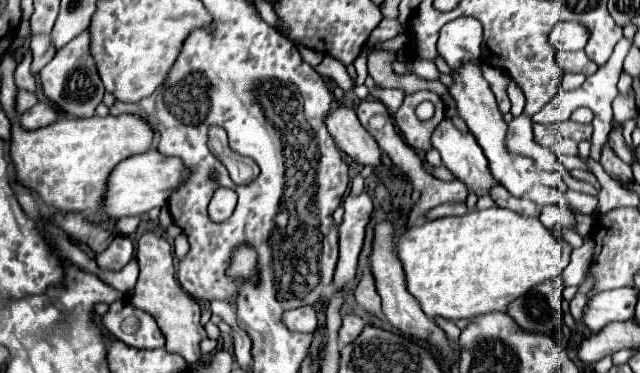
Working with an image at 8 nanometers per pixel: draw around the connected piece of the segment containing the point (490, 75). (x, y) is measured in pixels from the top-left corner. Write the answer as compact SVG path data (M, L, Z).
M482 64L482 72L484 72L486 82L490 84L490 90L492 90L496 104L502 110L502 114L510 112L510 100L508 100L508 94L506 94L506 84L510 82L510 76L504 70L492 68L488 64Z

